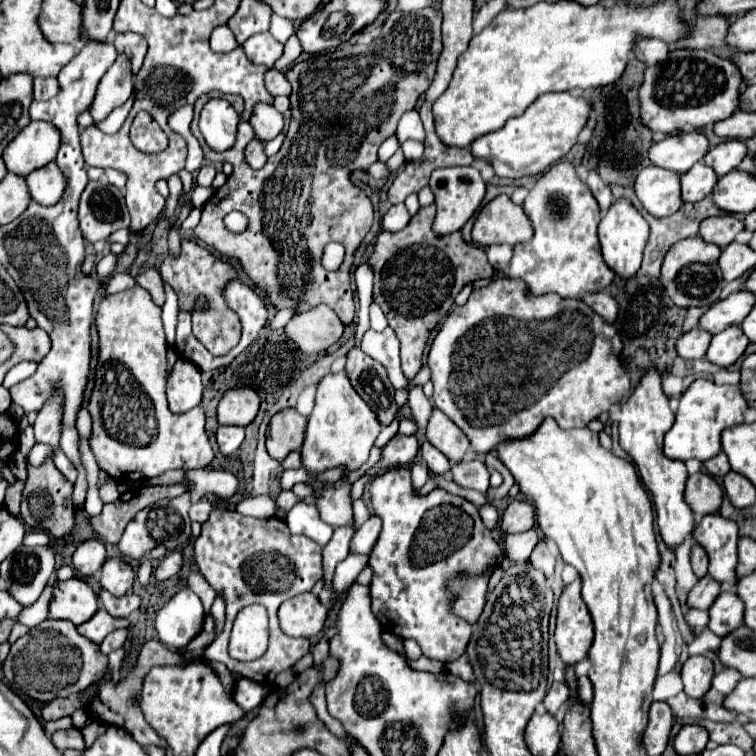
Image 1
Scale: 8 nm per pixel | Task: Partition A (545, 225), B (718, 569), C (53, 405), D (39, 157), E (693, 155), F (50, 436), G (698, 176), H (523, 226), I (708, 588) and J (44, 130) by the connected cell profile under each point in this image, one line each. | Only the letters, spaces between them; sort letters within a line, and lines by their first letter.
A
B
C F
D J
E
G
H
I

